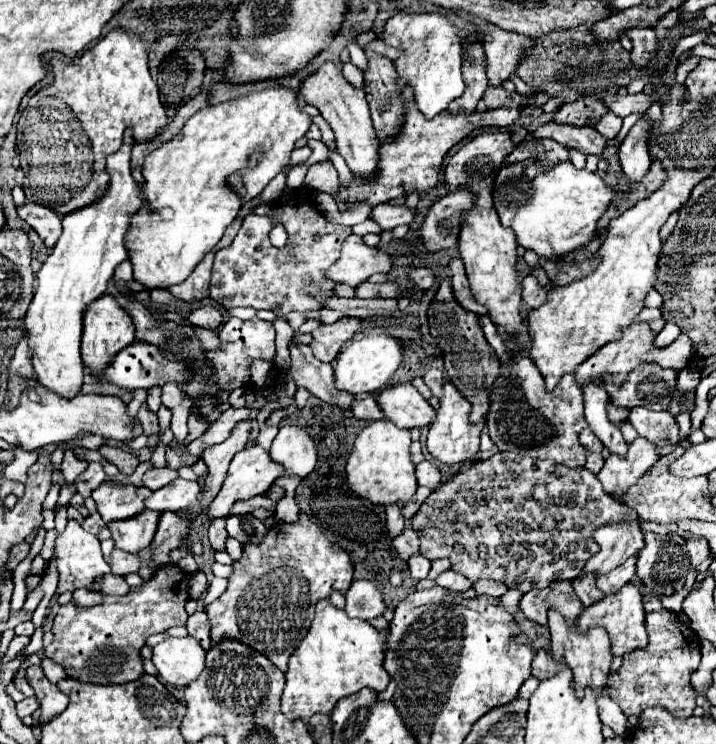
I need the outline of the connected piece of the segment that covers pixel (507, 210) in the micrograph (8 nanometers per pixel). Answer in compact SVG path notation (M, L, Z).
M531 158L525 162L505 164L493 184L493 204L499 214L503 226L513 228L517 234L517 242L523 248L531 248L541 256L563 256L575 248L585 246L593 238L597 238L597 222L609 208L611 200L615 198L615 190L605 182L605 178L597 172L589 172L587 168L577 170L569 160L559 162L553 168L543 170L541 158Z

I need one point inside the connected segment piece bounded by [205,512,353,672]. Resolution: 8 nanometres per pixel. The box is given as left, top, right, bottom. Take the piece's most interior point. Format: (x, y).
(270, 601)

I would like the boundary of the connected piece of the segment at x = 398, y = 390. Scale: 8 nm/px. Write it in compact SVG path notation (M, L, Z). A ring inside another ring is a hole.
M397 382L377 394L377 404L387 420L399 428L421 428L435 420L435 410L409 382Z

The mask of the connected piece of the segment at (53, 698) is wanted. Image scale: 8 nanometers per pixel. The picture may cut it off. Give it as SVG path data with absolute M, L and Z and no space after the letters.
M29 666L27 668L27 680L33 686L35 696L39 698L39 704L41 704L41 720L43 722L51 720L53 716L61 714L67 708L69 696L65 696L57 688L57 684L53 684L53 682L49 682L45 678L41 666Z

